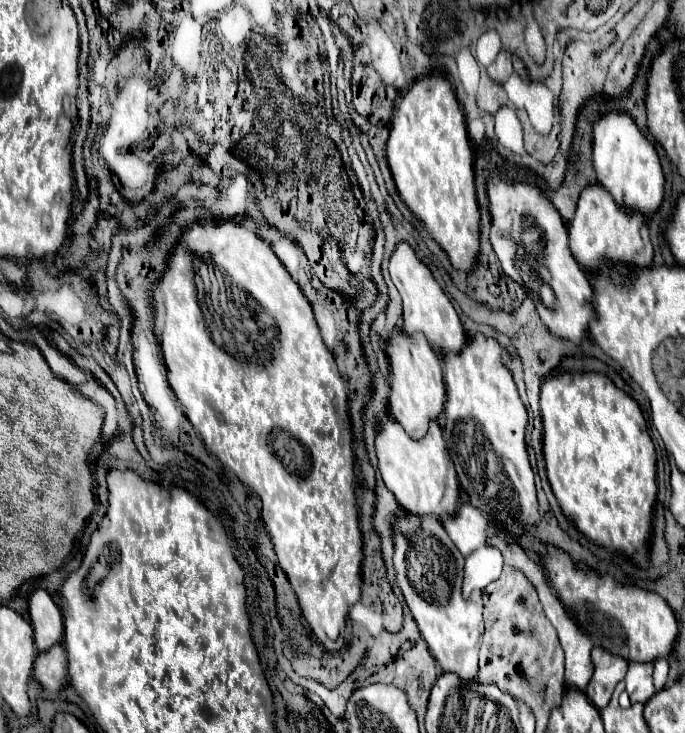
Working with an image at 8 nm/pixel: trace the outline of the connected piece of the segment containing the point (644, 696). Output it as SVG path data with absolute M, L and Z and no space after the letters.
M630 663L628 673L624 677L626 691L632 703L648 703L650 697L656 693L652 685L652 669L654 663Z

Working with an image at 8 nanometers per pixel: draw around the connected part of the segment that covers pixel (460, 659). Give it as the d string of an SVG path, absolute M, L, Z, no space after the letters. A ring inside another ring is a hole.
M400 511L394 565L398 585L432 657L444 671L456 673L464 681L474 679L478 673L480 637L484 633L482 597L480 593L472 593L472 599L462 597L464 557L444 531L442 523L432 517L424 519Z

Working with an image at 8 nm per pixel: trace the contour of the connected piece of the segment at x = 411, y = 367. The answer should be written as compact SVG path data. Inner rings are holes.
M396 331L386 345L386 355L388 363L392 369L392 391L390 391L390 409L394 419L404 427L404 431L412 439L422 439L428 431L428 423L436 421L440 413L444 413L444 403L446 403L446 387L444 387L444 375L442 375L442 361L438 359L436 353L432 353L432 347L428 341L424 341L424 335L416 335L414 339L408 337L404 331Z

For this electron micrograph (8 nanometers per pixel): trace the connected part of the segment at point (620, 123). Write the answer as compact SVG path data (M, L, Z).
M608 113L594 121L594 169L598 181L610 191L618 207L624 211L640 211L652 215L664 197L664 173L656 149L638 131L632 117L624 113Z

